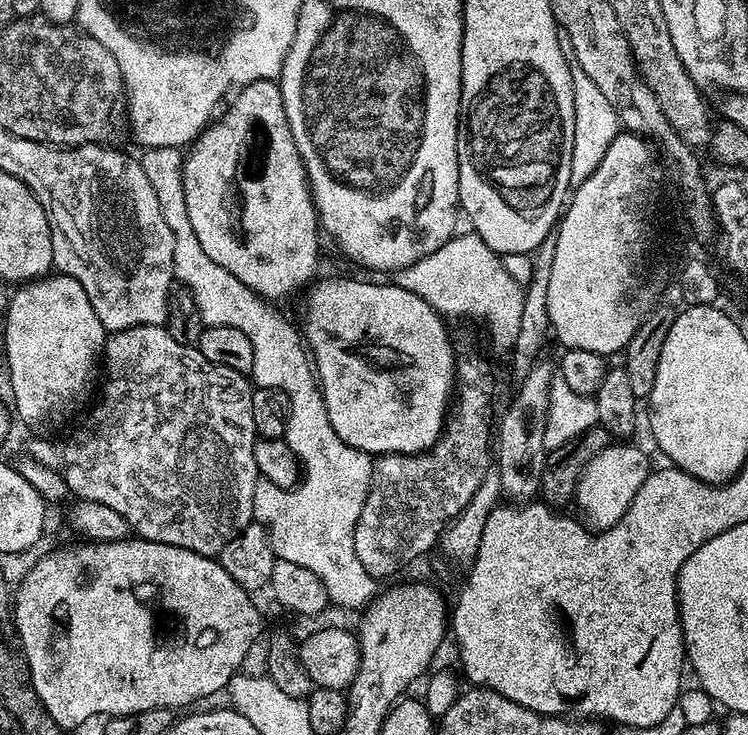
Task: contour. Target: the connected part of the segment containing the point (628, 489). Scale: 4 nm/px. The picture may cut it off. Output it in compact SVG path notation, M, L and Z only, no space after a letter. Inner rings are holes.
M613 442L584 467L576 487L574 504L588 515L589 525L597 524L592 526L600 530L613 528L626 514L634 494L638 494L638 486L646 482L649 471L648 456L632 442Z

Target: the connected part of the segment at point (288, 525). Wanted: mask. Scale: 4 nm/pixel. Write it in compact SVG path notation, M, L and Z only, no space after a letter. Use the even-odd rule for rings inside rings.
M190 218L186 220L166 220L166 226L174 234L174 266L172 274L175 283L184 284L190 290L194 302L198 306L198 314L202 314L207 326L234 326L234 330L242 330L246 338L250 338L250 346L254 346L254 366L250 379L257 388L273 388L282 390L286 398L290 398L290 418L284 431L283 439L288 441L290 450L302 465L302 479L291 490L283 490L265 480L255 486L253 519L263 525L270 538L272 552L277 559L297 563L318 574L318 578L326 586L329 603L335 607L357 610L367 607L375 599L378 592L377 579L363 569L354 548L354 530L362 507L369 496L369 486L372 481L373 457L358 450L354 446L346 446L338 434L334 434L334 426L330 426L330 414L326 410L324 396L320 392L318 377L314 365L306 351L306 345L301 333L296 332L280 320L273 305L254 290L250 290L230 270L218 266L206 250L202 250L198 242L198 234L194 234L194 226Z

